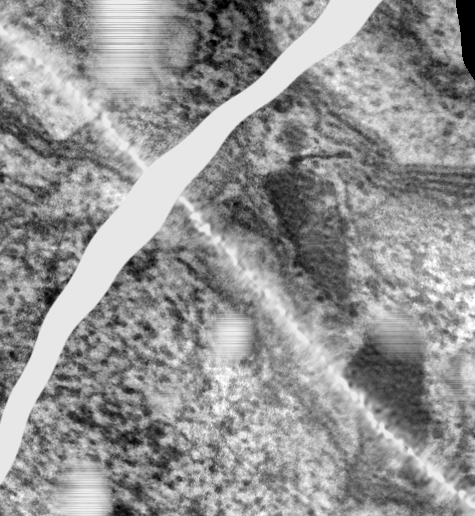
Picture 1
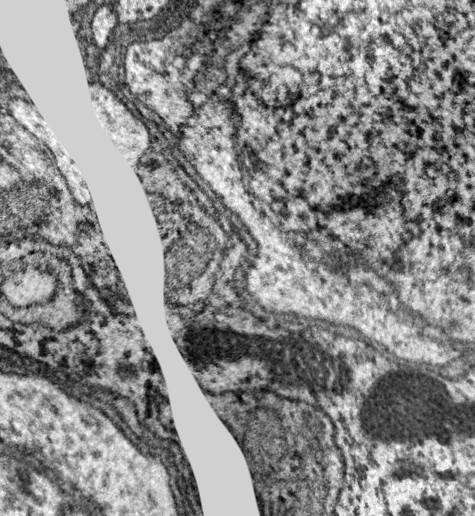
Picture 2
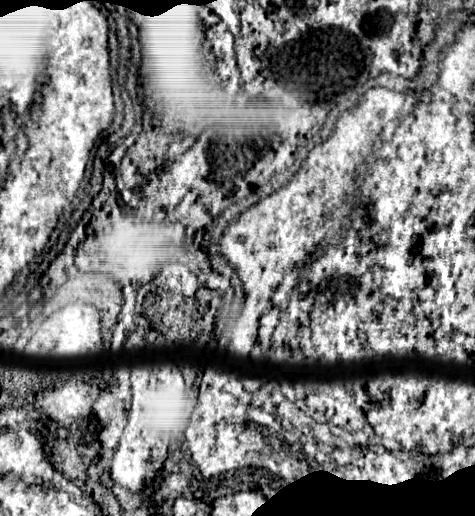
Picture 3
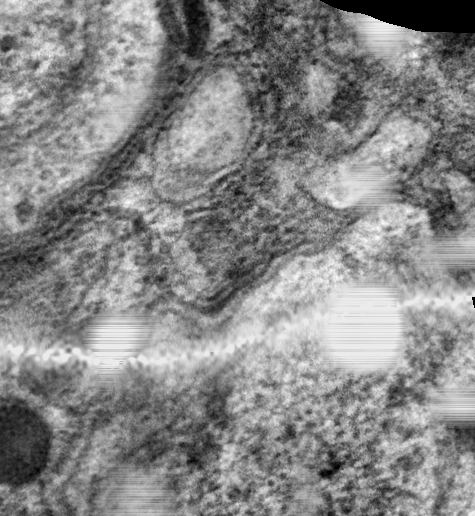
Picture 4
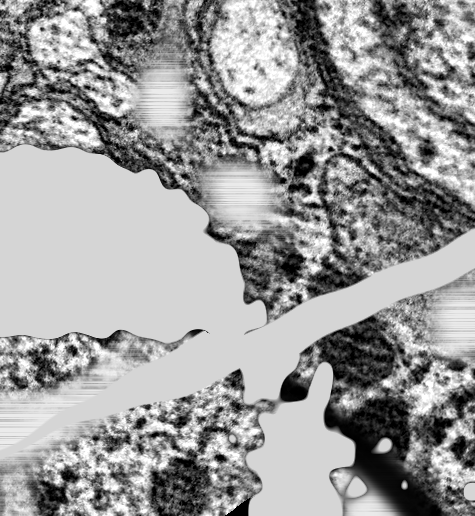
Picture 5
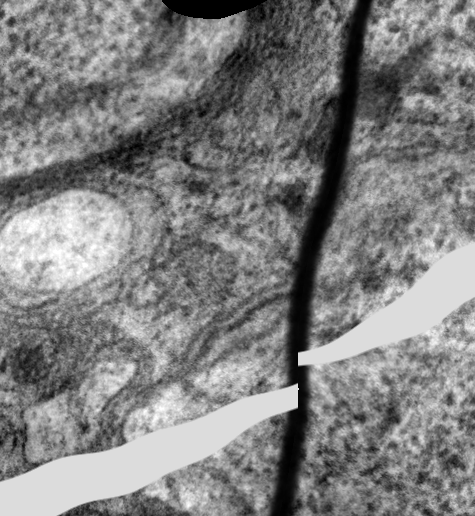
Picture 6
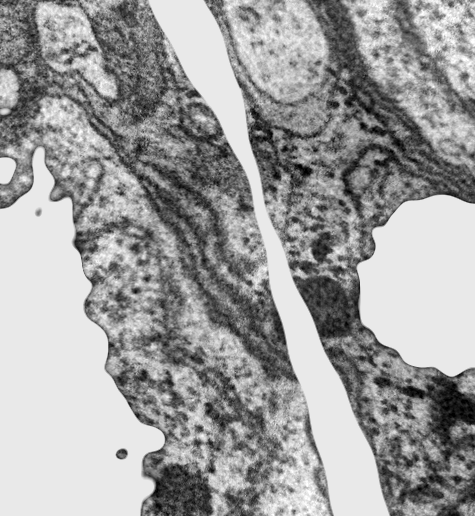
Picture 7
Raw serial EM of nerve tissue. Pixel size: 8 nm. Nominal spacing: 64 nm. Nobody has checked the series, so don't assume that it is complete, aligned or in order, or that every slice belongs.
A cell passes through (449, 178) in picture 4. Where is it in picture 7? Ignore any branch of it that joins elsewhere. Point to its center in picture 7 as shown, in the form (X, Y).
(0, 96)

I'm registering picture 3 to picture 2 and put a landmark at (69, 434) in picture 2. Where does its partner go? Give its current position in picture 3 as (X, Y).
(33, 176)

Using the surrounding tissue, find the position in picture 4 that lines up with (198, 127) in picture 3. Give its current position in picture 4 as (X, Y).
(55, 305)

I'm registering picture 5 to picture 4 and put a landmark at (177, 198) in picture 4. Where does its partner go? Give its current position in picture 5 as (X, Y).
(277, 124)

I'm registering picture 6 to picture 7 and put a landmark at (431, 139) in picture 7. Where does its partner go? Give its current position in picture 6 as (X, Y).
(185, 107)

